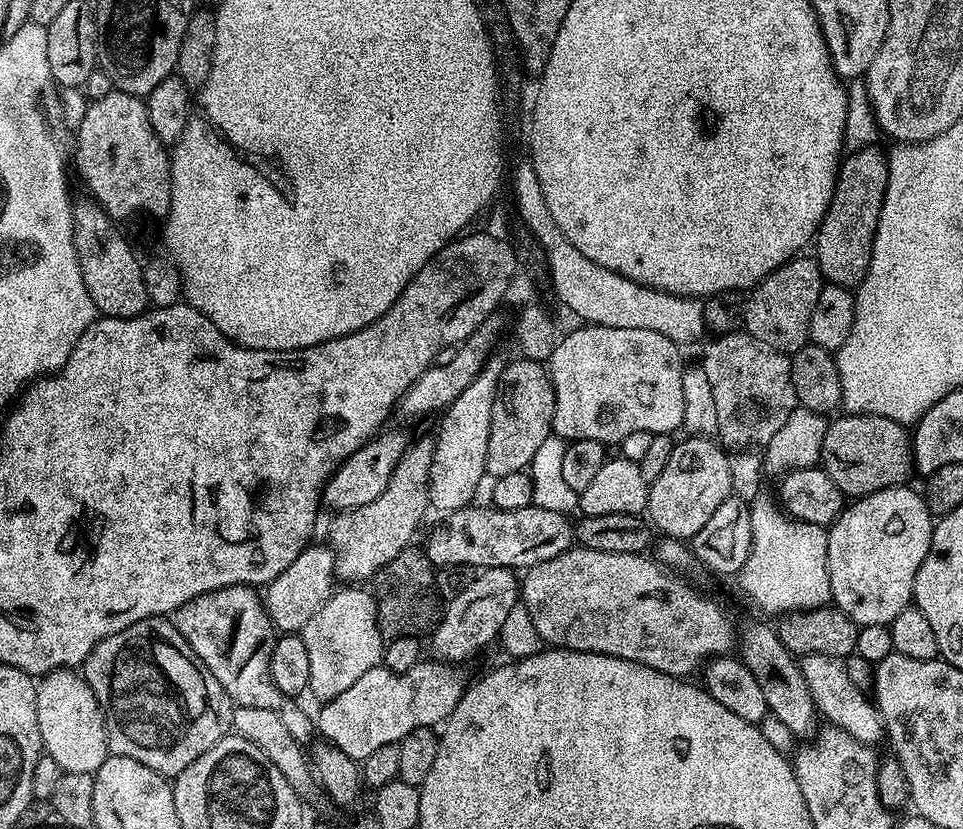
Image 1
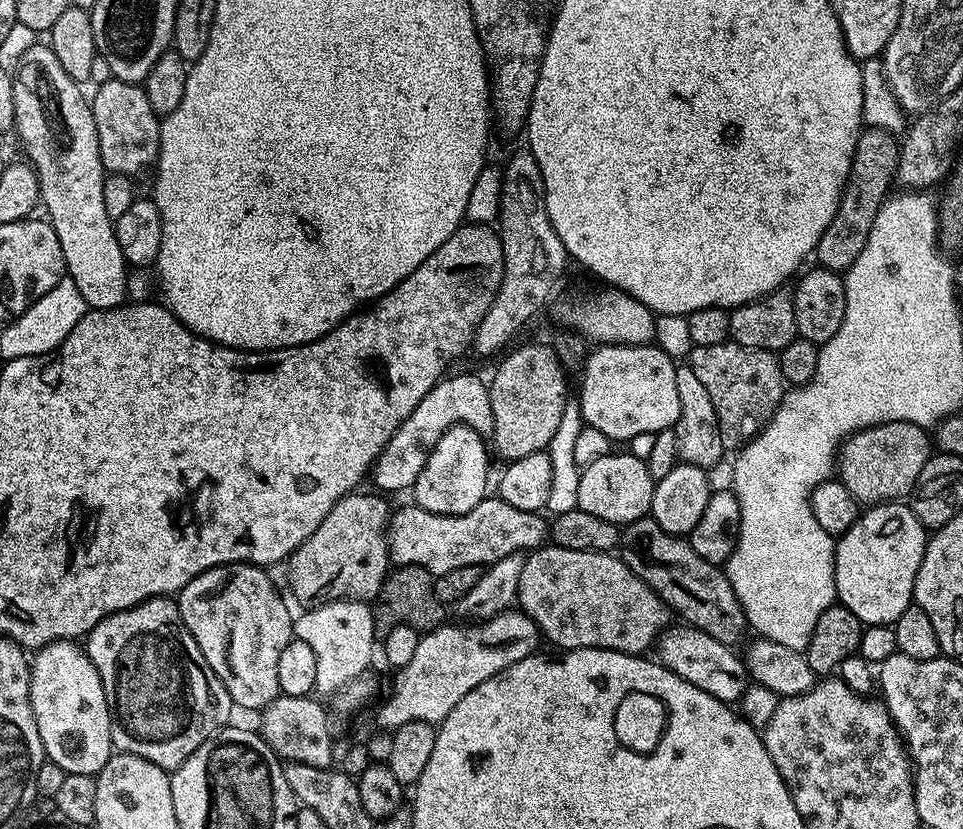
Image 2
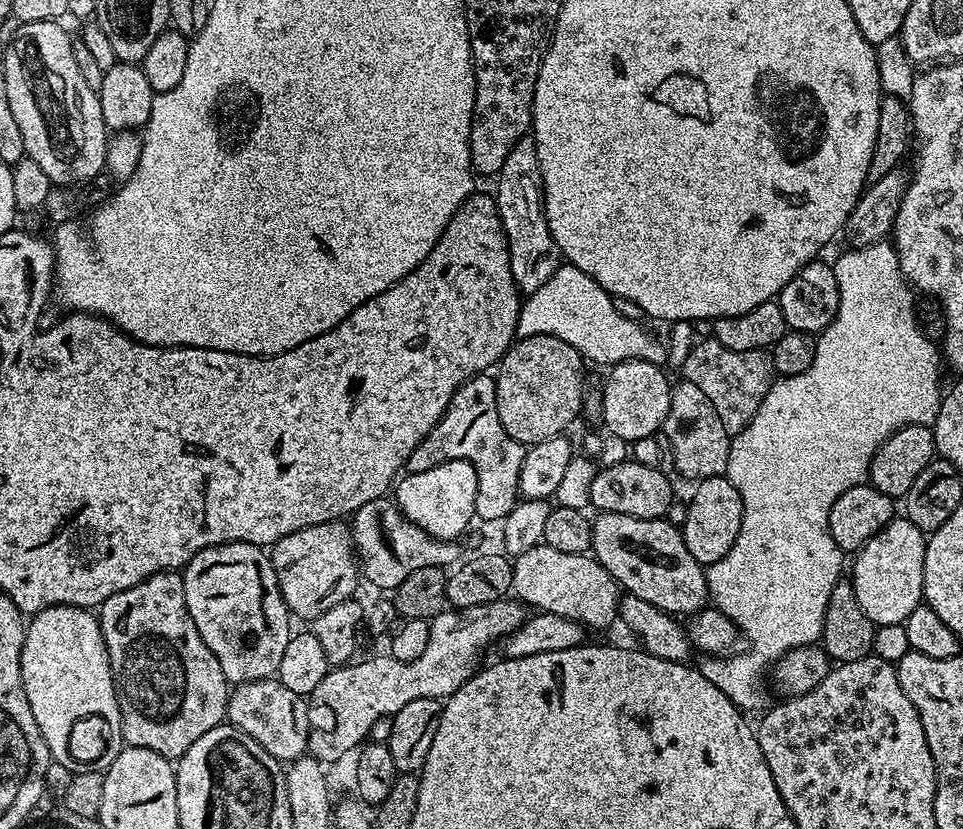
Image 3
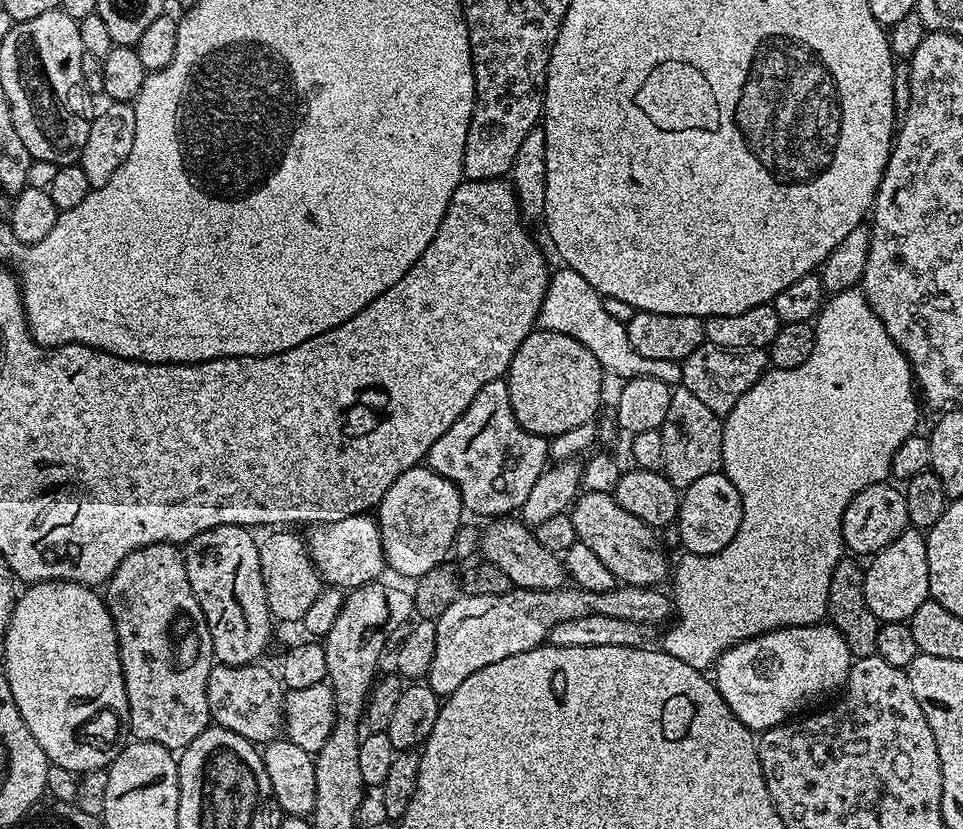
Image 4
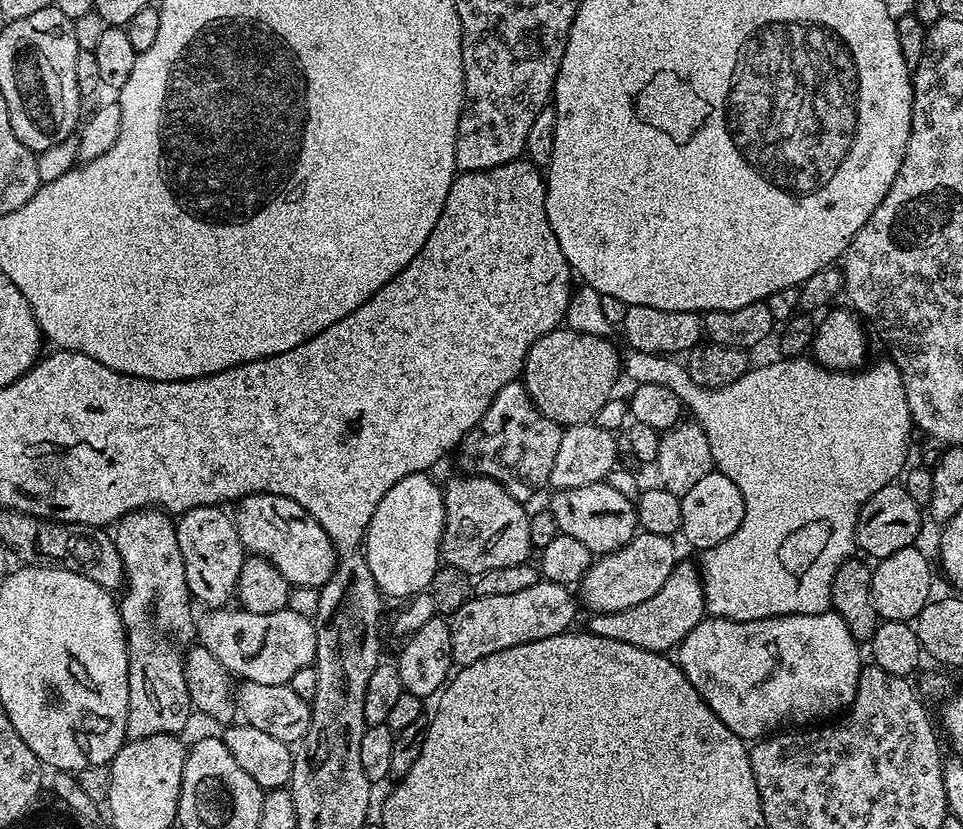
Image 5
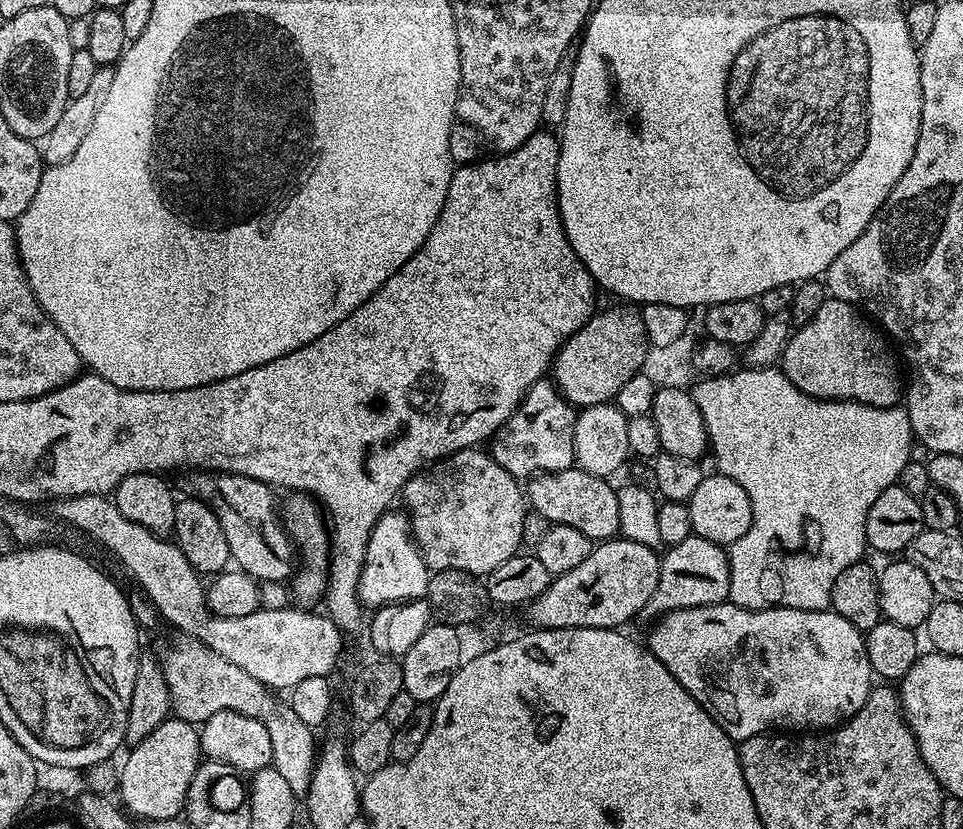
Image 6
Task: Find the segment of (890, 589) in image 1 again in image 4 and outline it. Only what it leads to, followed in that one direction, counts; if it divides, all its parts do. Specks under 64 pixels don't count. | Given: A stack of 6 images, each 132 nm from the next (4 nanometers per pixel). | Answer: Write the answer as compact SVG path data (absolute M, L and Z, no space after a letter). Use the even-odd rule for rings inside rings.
M920 530L904 532L890 546L867 561L864 570L866 606L882 622L911 621L914 610L929 599L928 595L928 542Z

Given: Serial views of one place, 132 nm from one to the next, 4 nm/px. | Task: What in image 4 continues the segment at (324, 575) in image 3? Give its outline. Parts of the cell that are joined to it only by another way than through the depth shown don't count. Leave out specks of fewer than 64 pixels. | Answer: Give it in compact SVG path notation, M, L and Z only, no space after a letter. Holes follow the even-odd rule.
M272 530L265 540L259 541L262 582L266 586L266 602L273 621L292 624L303 621L306 610L318 598L322 581L308 553L307 543L292 530Z

